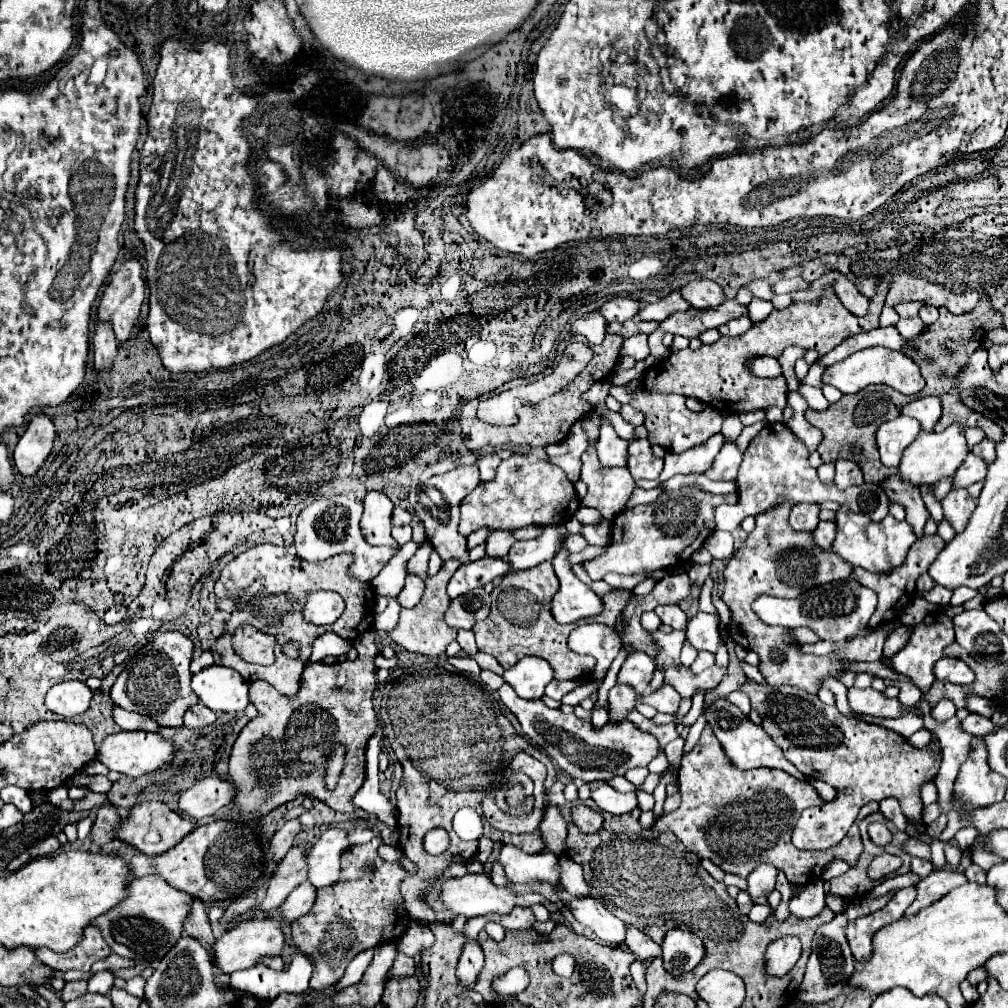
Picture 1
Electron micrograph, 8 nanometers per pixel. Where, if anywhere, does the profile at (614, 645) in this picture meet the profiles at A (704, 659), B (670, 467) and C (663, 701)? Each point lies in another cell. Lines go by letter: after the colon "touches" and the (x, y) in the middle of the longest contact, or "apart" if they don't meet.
A: apart
B: apart
C: apart

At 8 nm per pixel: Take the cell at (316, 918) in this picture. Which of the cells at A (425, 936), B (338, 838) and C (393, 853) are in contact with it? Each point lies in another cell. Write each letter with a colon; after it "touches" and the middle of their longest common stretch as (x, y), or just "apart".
A: touches (404, 931)
B: touches (340, 871)
C: touches (382, 857)

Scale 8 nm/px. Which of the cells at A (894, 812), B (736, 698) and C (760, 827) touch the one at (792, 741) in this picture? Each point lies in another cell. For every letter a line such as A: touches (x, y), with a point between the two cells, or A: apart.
A: touches (898, 802)
B: touches (748, 696)
C: touches (832, 845)

